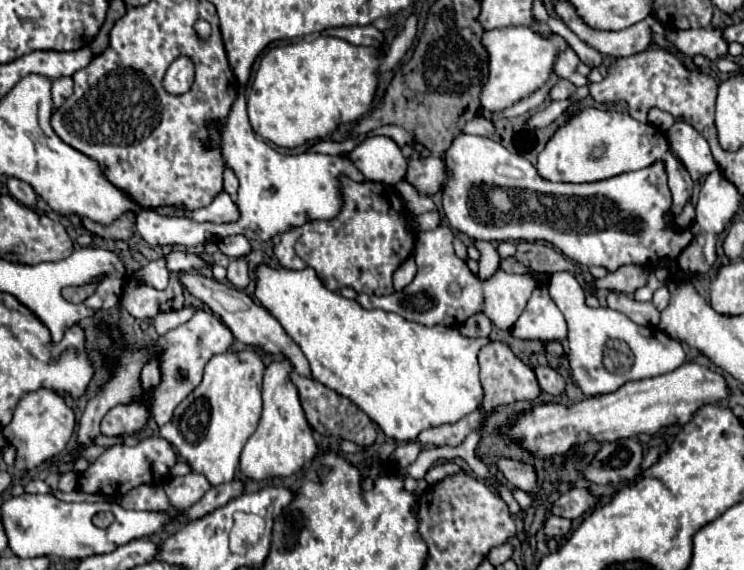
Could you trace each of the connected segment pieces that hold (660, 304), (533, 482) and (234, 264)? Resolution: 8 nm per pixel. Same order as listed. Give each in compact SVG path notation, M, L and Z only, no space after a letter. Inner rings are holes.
M661 286L659 290L655 290L653 304L657 306L657 310L665 310L667 308L667 304L669 304L669 290L667 290L667 286Z
M497 458L497 470L503 474L503 478L509 484L525 490L527 494L531 494L537 486L537 472L533 466L529 466L525 462L509 460L509 458Z
M231 260L229 262L229 266L227 266L227 280L235 286L235 288L239 288L239 290L243 290L243 288L247 288L247 284L249 284L249 268L247 268L247 262L243 262L243 260Z

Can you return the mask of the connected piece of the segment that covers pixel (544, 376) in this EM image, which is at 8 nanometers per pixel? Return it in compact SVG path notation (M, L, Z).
M537 366L535 374L537 374L539 386L543 392L547 392L551 396L565 394L565 380L557 370L553 370L551 366Z

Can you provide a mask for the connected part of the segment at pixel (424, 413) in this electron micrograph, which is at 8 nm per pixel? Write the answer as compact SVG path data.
M259 264L255 268L255 298L277 318L283 330L303 350L311 364L313 378L337 394L353 400L373 422L379 424L387 436L397 442L415 440L419 432L435 424L453 424L467 412L473 412L483 400L477 352L481 346L489 344L489 338L465 338L459 336L457 328L427 328L393 312L379 308L365 310L357 300L347 300L339 292L327 290L313 268L277 270L269 264Z

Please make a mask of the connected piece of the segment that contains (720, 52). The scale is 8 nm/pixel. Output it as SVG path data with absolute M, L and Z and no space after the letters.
M689 28L689 30L671 30L667 34L681 52L687 56L703 54L709 60L723 58L727 54L727 40L723 38L723 28Z

